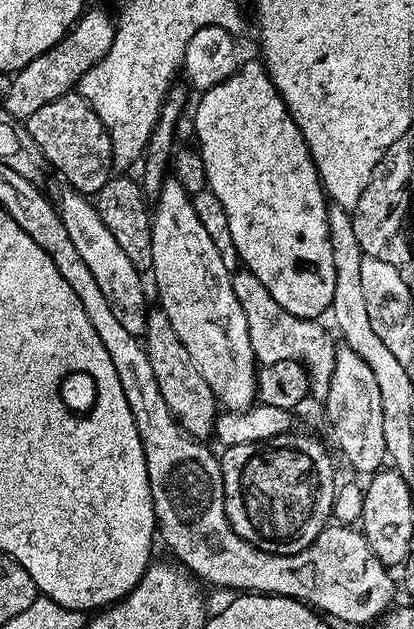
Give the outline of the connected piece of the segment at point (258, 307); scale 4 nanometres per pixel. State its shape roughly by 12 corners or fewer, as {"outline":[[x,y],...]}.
{"outline":[[236,271],[260,365],[301,362],[327,397],[336,337],[279,306],[257,274]]}

